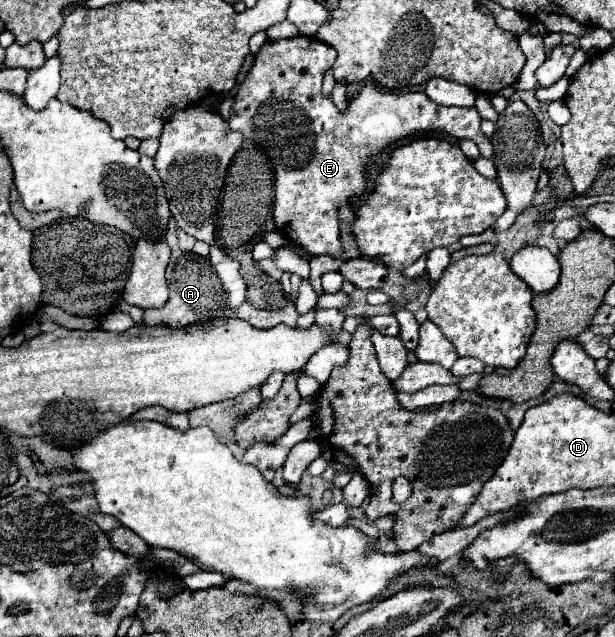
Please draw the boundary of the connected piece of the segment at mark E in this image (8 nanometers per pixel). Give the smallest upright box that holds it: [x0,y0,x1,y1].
[229,35,493,257]

